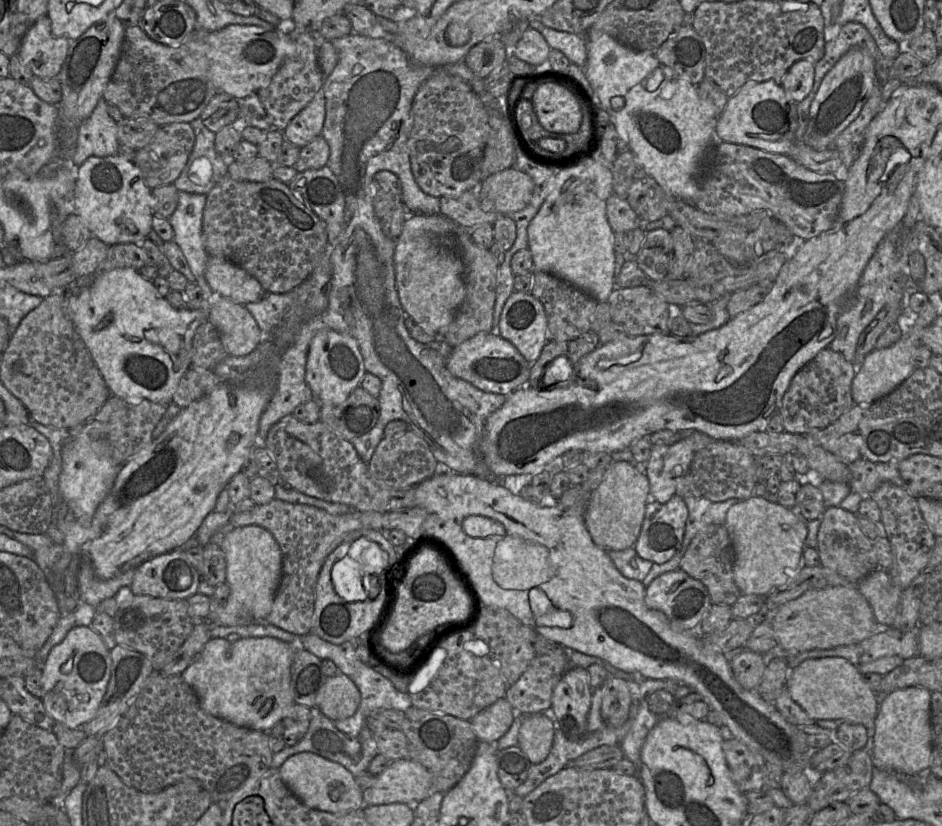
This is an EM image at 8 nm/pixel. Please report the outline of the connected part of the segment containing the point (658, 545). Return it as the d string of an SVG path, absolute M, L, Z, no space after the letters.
M675 494L665 503L650 498L645 506L639 535L633 545L637 554L653 563L664 563L670 560L681 547L687 517L688 508L681 496Z

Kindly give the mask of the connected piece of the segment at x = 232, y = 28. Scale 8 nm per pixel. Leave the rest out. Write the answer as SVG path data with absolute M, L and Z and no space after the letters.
M228 25L205 38L209 78L219 92L240 100L266 87L287 56L289 35L277 27L264 29L251 25Z

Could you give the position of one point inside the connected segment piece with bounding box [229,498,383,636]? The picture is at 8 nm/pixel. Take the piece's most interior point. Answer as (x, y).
(306, 535)

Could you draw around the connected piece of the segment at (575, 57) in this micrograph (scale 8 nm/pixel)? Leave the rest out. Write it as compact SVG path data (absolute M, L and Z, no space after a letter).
M539 18L529 22L545 38L551 49L561 51L571 63L584 69L587 61L586 35L573 34L546 27Z

